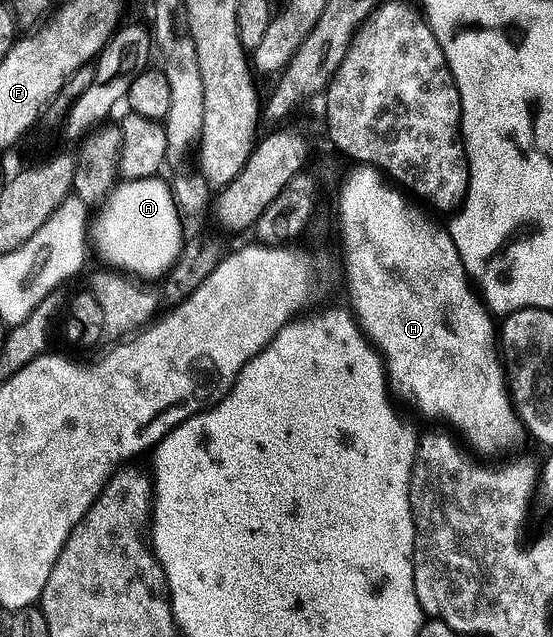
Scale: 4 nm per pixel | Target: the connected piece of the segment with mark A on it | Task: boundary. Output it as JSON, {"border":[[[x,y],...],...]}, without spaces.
{"border":[[[156,176],[135,181],[120,181],[106,202],[98,207],[96,214],[99,215],[96,218],[94,215],[89,226],[89,242],[94,253],[96,250],[100,260],[107,265],[104,267],[140,280],[163,280],[177,264],[185,245],[185,227],[172,183],[162,182],[161,179],[162,177]]]}

